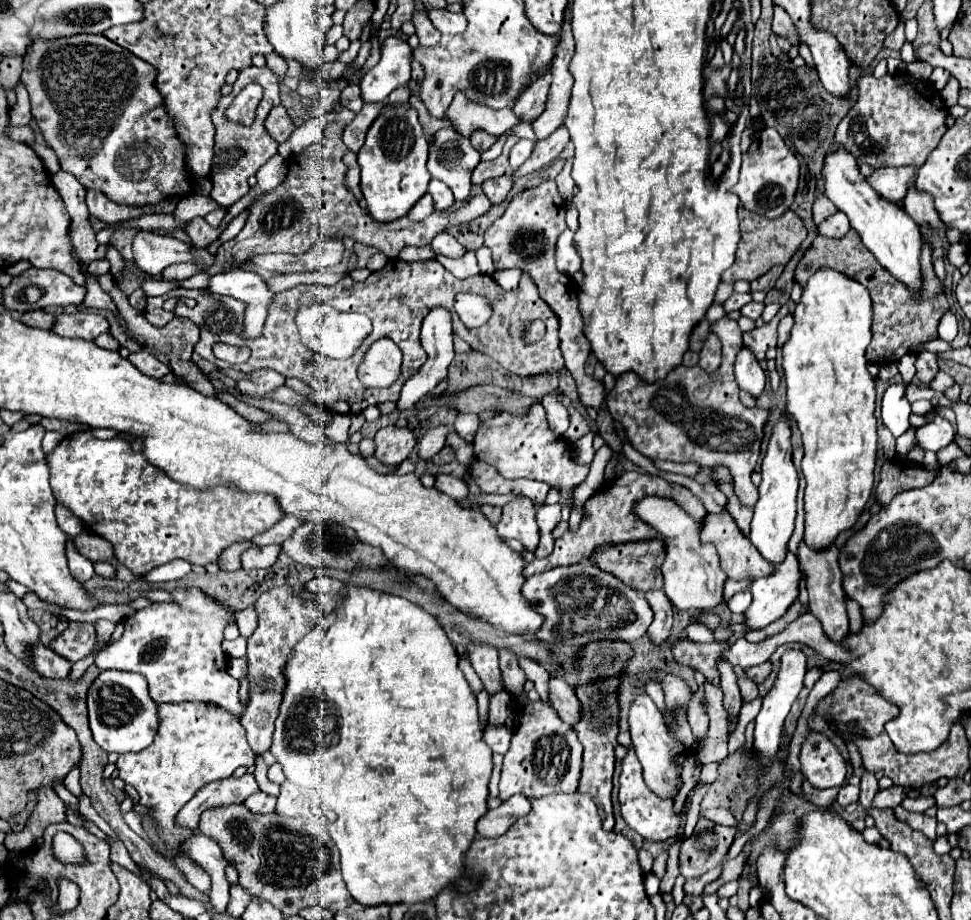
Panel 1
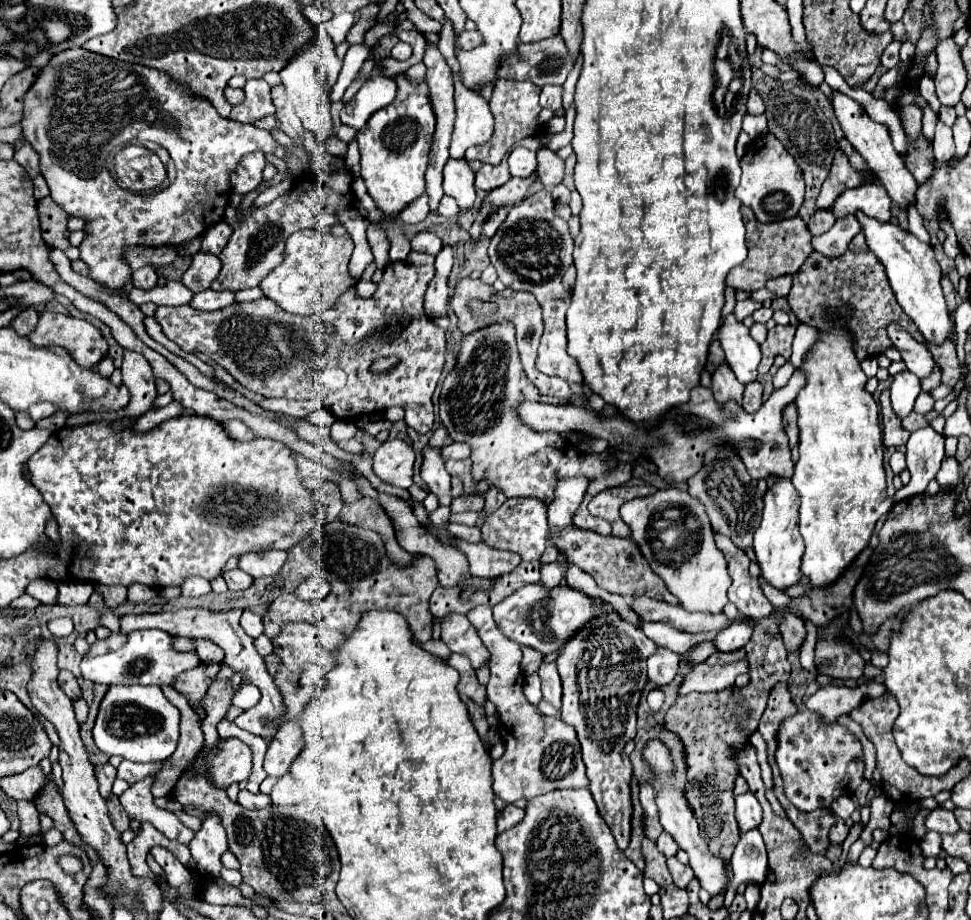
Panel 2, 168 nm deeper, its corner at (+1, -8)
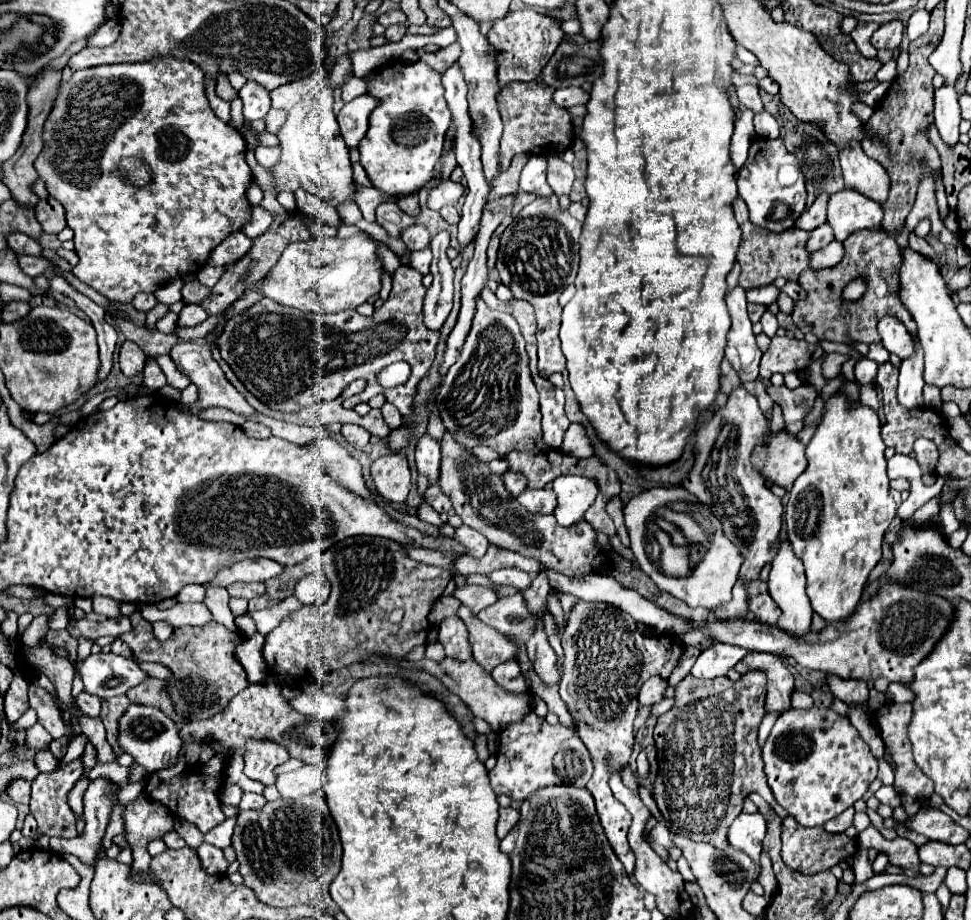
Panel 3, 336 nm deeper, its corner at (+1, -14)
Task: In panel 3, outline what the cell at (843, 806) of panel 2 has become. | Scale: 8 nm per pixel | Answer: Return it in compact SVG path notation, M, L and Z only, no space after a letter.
M849 807L849 809L843 811L841 815L837 815L835 819L827 821L827 823L825 823L825 829L831 831L831 833L843 833L843 831L853 823L853 815L855 815L855 811L853 811L853 807Z

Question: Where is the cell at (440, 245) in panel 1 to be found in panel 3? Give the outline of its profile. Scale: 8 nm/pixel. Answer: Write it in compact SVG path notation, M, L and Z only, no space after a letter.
M411 225L409 229L405 229L401 233L401 239L403 243L407 245L409 251L421 251L421 249L427 249L429 243L431 243L431 235L425 227L421 225Z

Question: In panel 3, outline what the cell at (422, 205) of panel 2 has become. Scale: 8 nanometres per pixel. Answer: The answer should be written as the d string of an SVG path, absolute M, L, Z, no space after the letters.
M407 195L403 199L397 199L397 205L399 205L401 211L405 211L407 215L411 215L413 219L417 219L421 215L421 207L419 207L417 195Z

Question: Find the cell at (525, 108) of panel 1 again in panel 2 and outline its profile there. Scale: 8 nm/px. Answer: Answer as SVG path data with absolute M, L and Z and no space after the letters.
M557 85L543 87L543 91L541 91L541 107L551 107L555 111L561 111L563 109L561 95L563 95L563 87L557 87Z

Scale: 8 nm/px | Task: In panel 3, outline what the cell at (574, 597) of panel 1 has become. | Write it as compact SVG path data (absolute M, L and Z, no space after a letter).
M517 591L511 597L501 597L493 605L485 607L479 613L479 619L499 633L511 637L513 641L527 643L531 631L535 631L537 617L527 611L527 601L523 601L523 593Z

